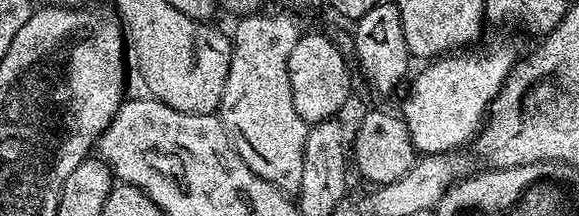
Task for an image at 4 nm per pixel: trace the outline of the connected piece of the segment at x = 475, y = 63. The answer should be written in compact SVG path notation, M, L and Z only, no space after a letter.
M498 44L494 48L488 48L484 52L472 52L476 50L466 50L463 52L454 53L454 59L448 59L447 55L442 56L443 63L437 64L436 67L431 68L424 79L420 80L420 84L418 85L416 91L408 92L406 98L408 101L404 104L404 112L402 111L403 119L406 121L408 125L408 135L412 138L412 144L416 147L417 153L420 154L435 154L437 152L452 152L453 150L457 150L456 148L460 148L464 143L475 141L477 132L480 131L486 117L488 114L488 107L492 104L492 100L498 94L498 90L504 84L504 80L509 76L510 69L516 64L516 61L519 59L520 52L508 45L508 44Z

